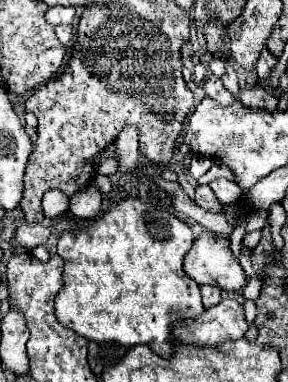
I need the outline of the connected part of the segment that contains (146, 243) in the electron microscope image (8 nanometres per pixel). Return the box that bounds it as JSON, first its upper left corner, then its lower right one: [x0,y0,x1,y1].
[54,198,204,360]

